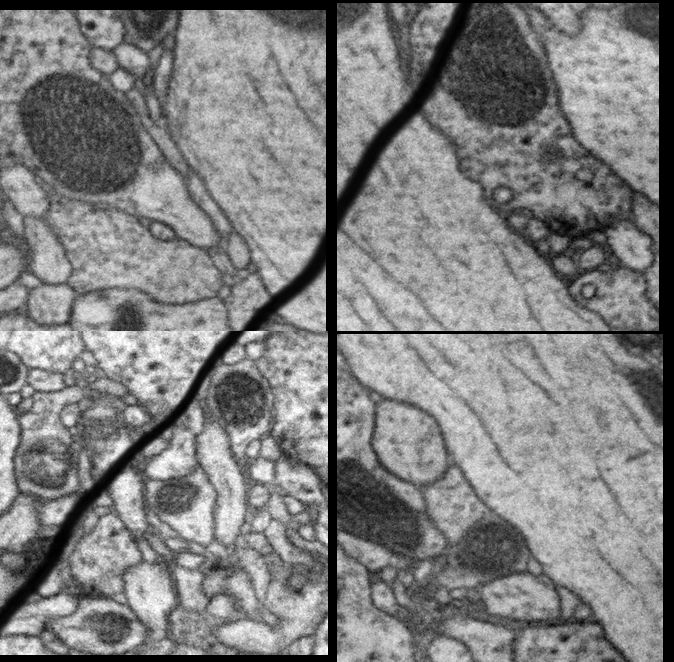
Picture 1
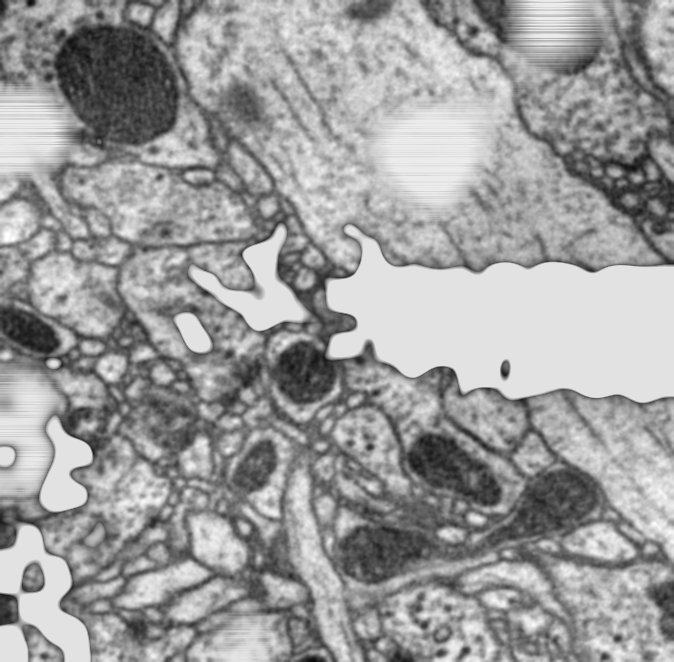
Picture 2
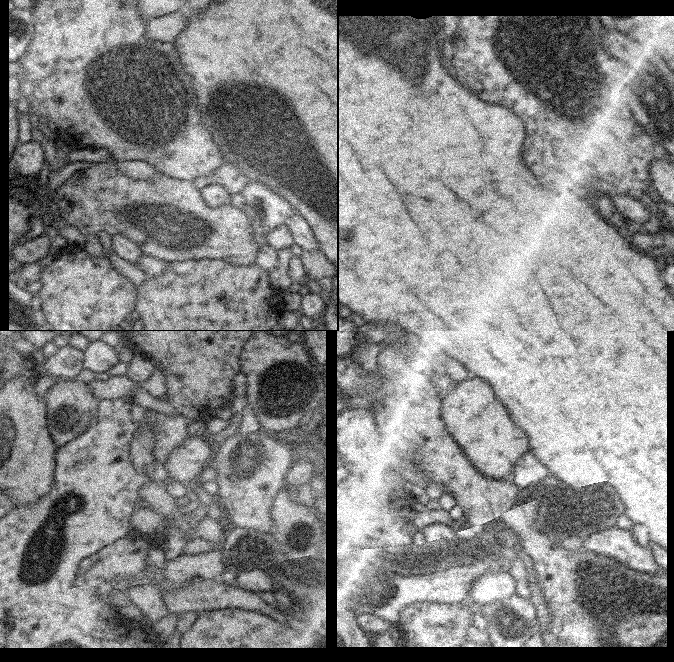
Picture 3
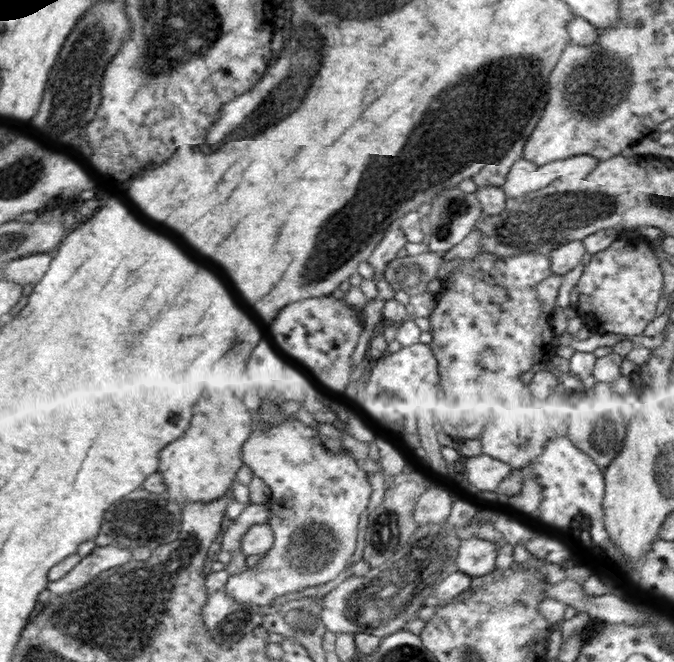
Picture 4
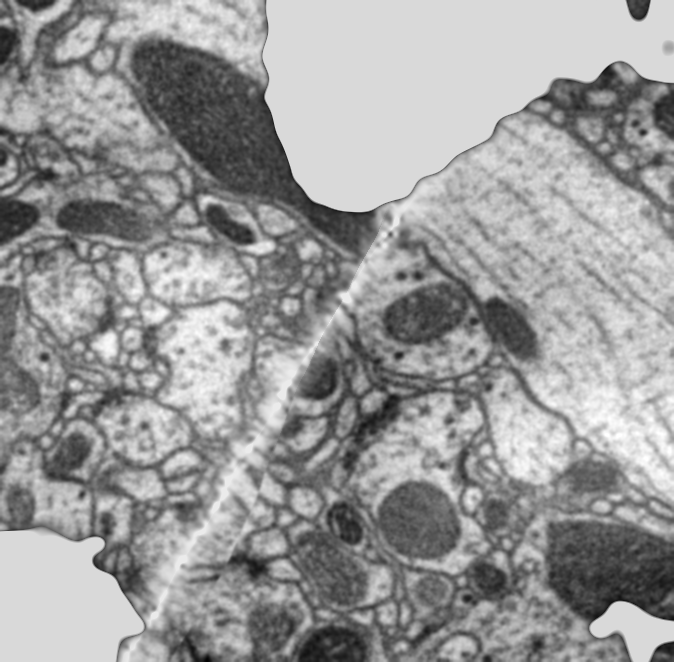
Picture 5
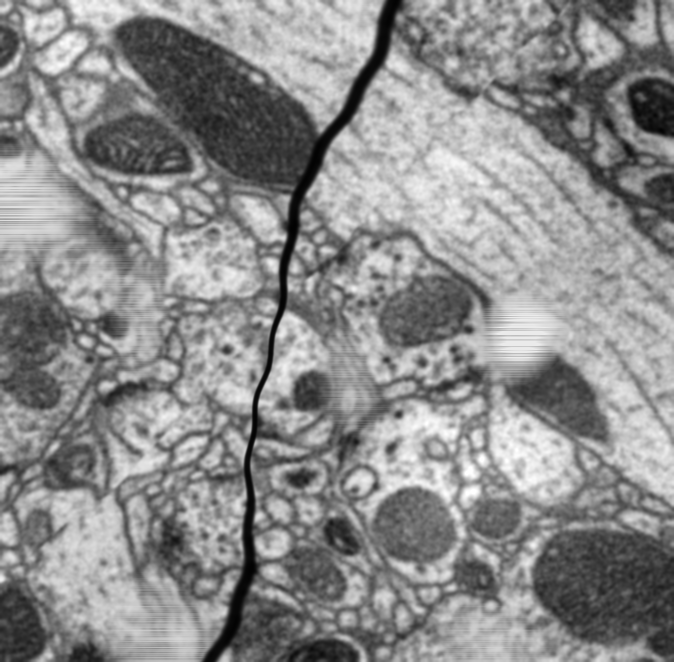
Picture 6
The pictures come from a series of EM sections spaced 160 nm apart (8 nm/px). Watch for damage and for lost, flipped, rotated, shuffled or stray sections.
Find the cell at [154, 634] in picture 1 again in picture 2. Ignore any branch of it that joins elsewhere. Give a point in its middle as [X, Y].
[213, 540]

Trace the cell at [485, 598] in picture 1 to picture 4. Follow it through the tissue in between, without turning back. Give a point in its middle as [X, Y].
[102, 559]

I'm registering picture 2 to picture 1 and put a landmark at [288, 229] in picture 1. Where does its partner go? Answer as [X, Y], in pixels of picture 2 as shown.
[316, 160]

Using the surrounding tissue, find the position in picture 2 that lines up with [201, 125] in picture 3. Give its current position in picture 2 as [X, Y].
[181, 111]

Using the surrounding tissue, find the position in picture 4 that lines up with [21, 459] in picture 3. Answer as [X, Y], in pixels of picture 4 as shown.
[646, 474]

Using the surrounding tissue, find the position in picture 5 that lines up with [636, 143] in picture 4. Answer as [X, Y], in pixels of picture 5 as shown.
[69, 159]

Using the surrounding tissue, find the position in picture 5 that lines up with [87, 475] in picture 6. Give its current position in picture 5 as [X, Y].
[73, 479]

